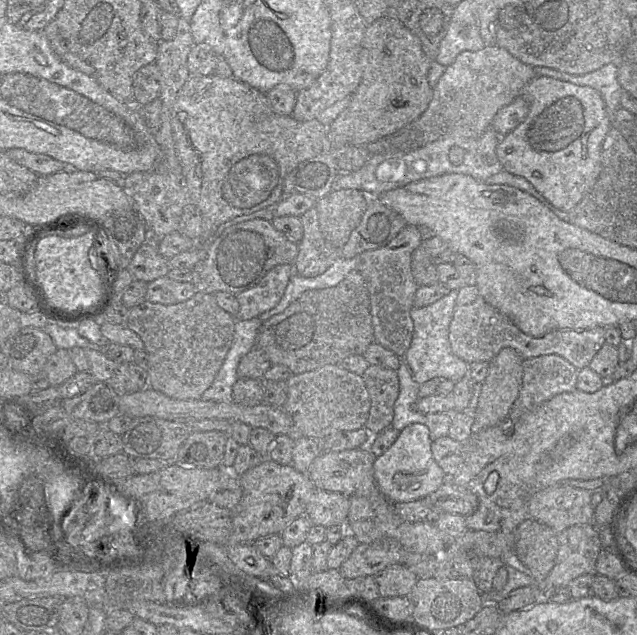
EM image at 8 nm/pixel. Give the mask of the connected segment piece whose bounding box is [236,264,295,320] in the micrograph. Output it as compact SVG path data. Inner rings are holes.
M293 264L278 265L256 286L237 294L239 312L236 319L249 320L274 308L283 297L294 273Z

